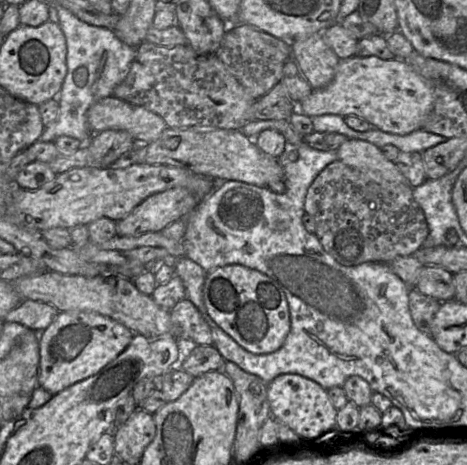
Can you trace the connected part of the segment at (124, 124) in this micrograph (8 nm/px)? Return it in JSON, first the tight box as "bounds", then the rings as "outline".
{"bounds":[87,96,167,145],"outline":[[[114,96],[94,103],[87,111],[87,122],[93,133],[125,130],[132,135],[135,145],[153,142],[167,128],[158,114]]]}

